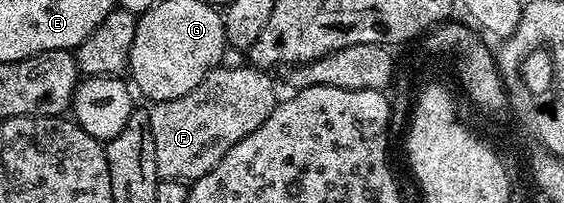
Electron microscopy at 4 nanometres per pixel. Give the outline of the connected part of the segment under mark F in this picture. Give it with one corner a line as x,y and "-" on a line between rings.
218,66
183,98
156,101
148,109
155,166
164,180
192,182
203,178
243,138
263,126
279,103
269,76
252,66

